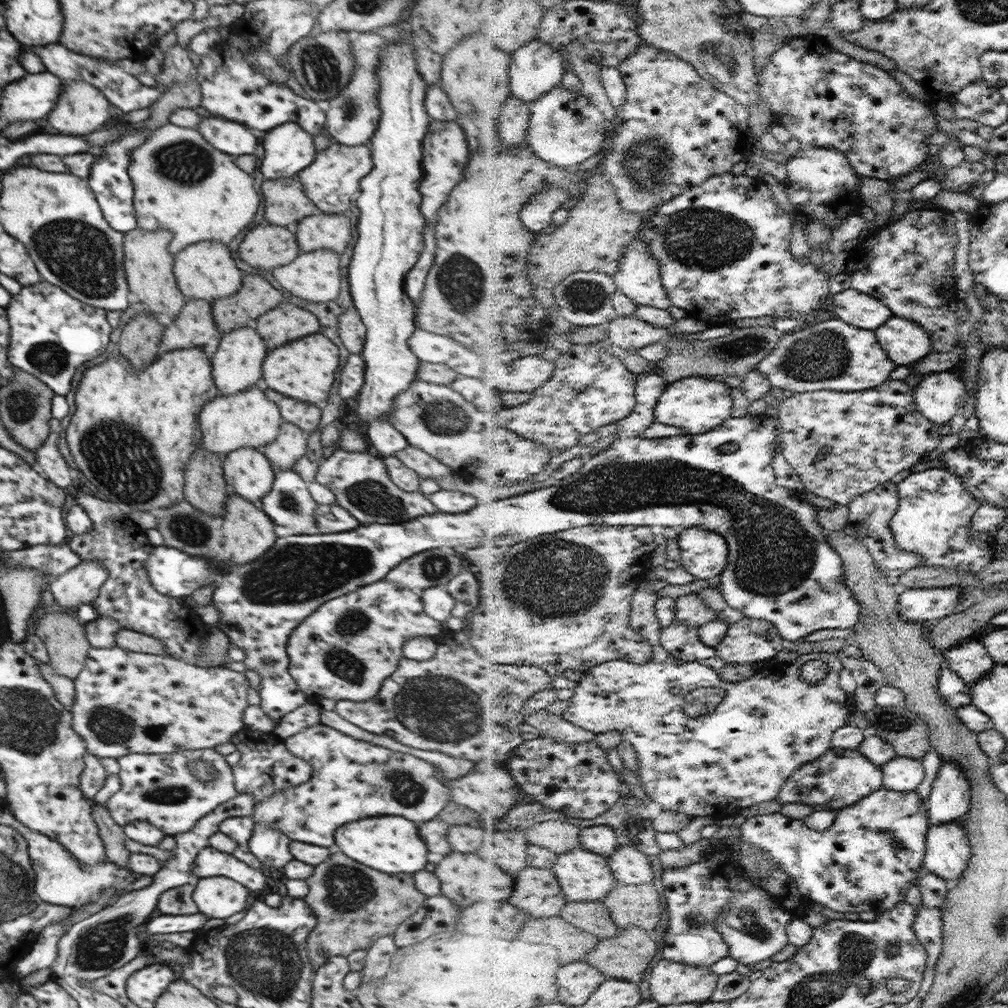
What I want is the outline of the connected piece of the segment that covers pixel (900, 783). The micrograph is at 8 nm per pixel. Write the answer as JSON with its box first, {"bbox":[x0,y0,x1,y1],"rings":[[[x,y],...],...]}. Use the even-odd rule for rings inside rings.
{"bbox":[885,755,927,792],"rings":[[[897,755],[886,767],[885,786],[900,792],[918,790],[927,778],[927,768],[923,759]]]}

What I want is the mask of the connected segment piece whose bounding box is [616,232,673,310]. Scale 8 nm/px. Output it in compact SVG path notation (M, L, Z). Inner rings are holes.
M643 232L630 244L618 275L618 291L632 297L637 304L668 310L673 305L664 284L662 264L643 240Z

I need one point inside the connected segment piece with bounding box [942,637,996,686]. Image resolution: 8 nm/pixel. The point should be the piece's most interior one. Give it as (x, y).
(969, 658)

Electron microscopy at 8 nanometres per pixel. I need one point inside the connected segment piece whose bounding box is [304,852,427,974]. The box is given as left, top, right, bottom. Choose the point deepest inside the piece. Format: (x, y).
(354, 906)

